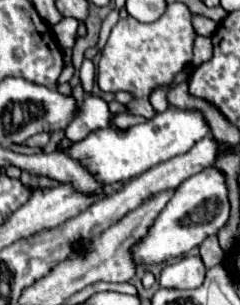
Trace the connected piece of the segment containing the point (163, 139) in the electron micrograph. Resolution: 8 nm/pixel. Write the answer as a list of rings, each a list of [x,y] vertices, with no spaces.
[[[169,107],[165,113],[159,113],[153,119],[147,119],[129,129],[105,127],[93,131],[85,139],[71,143],[67,149],[63,149],[63,153],[87,167],[87,171],[99,183],[125,183],[143,175],[151,167],[173,159],[175,155],[187,153],[205,135],[209,135],[209,127],[205,125],[199,111],[181,111]]]

